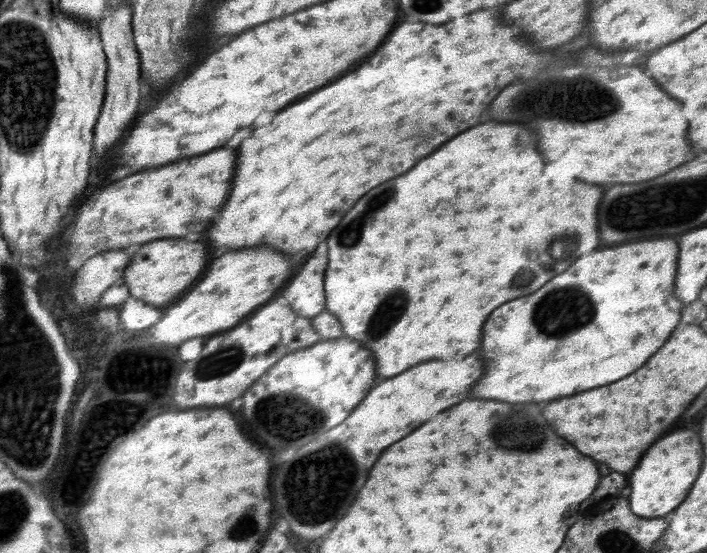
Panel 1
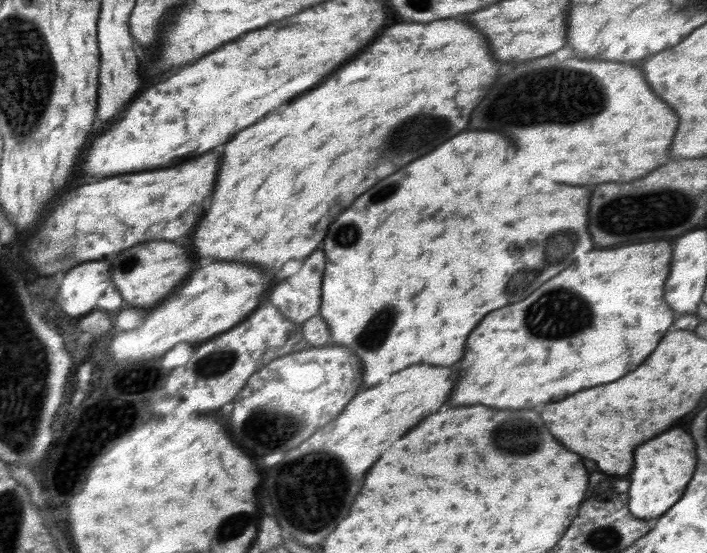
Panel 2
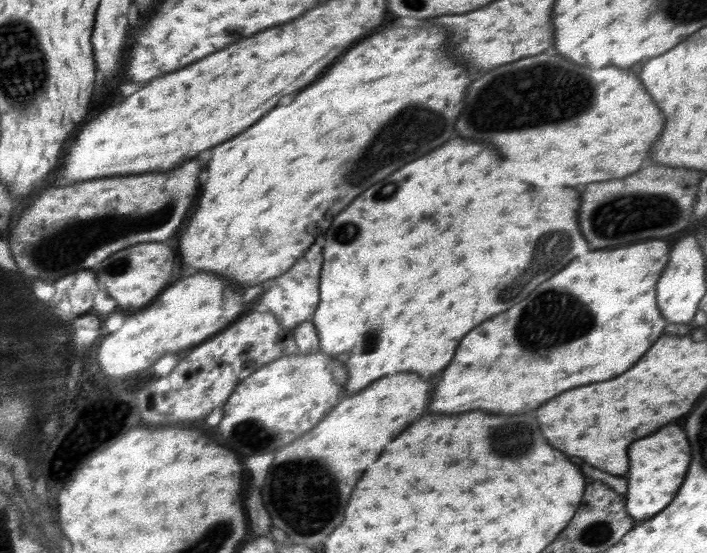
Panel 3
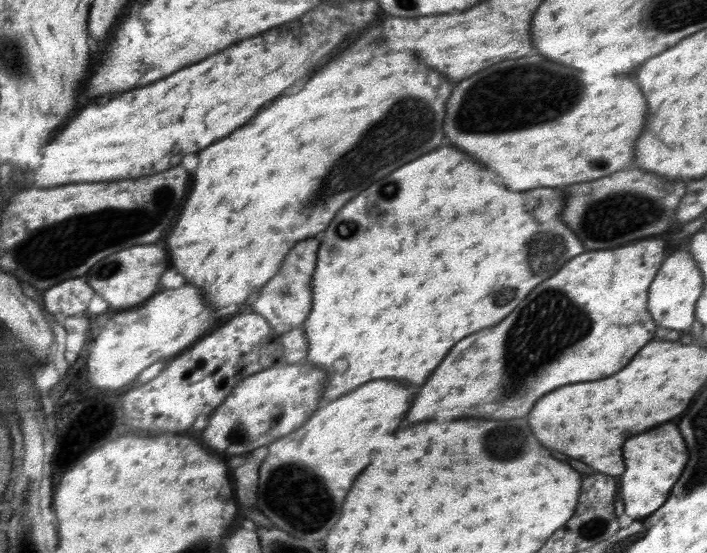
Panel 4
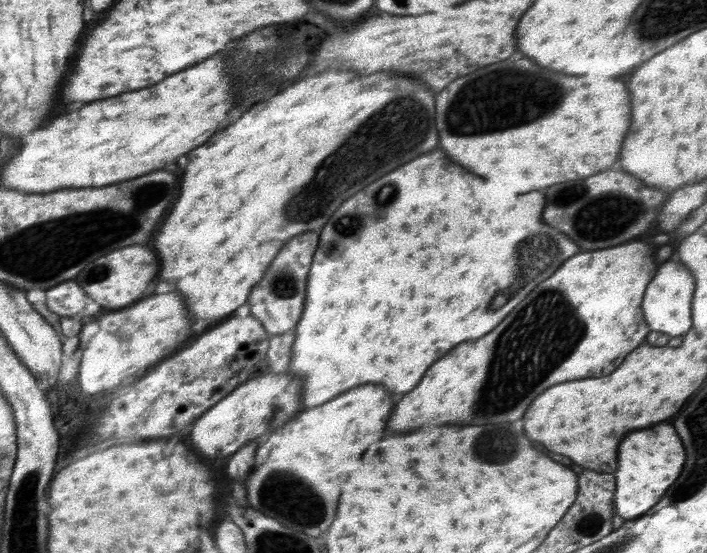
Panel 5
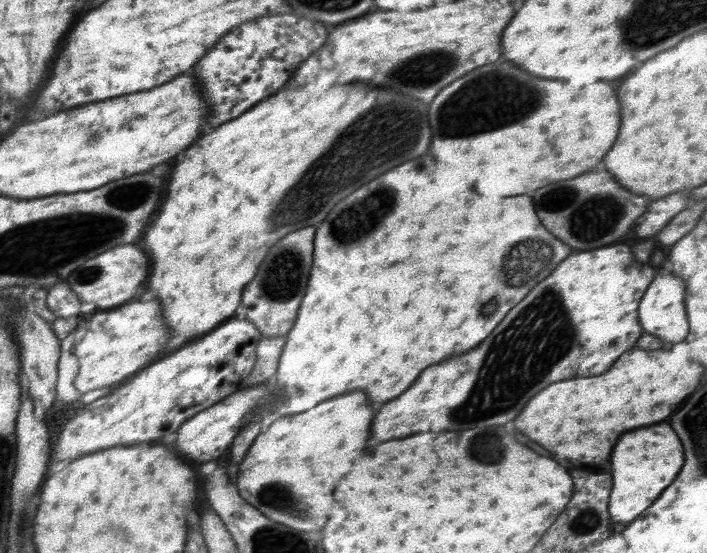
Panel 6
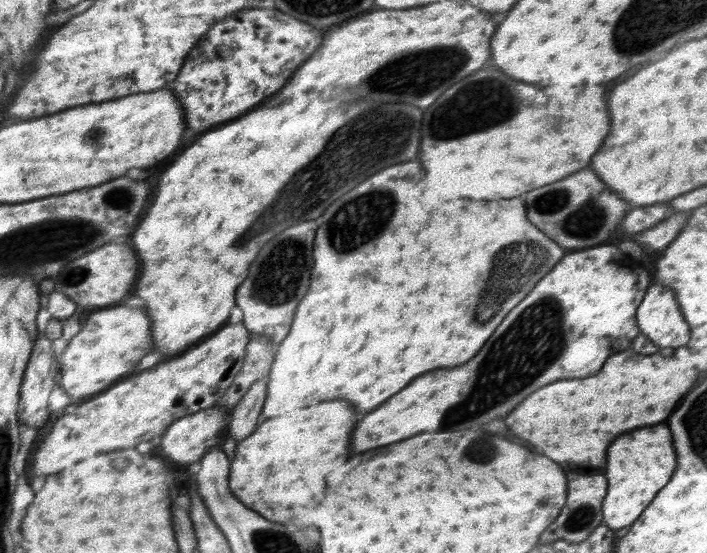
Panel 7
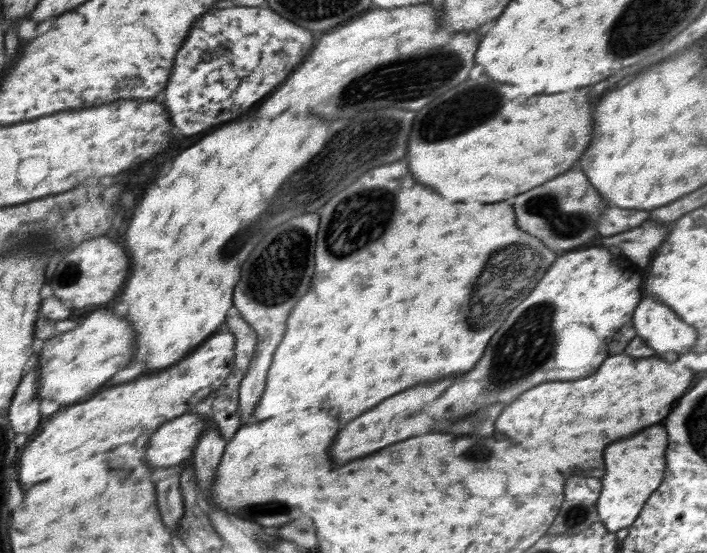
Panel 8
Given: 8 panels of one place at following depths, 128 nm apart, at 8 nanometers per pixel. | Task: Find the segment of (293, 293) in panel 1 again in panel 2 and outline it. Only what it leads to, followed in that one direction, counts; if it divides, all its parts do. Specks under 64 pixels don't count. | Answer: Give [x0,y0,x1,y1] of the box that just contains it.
[268,246,325,323]

